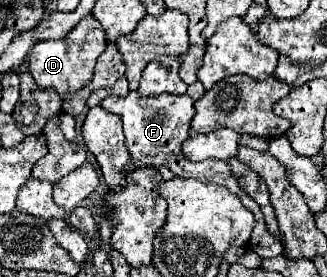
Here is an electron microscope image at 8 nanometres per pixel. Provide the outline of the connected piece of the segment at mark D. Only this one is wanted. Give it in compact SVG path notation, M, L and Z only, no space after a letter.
M86 16L64 40L44 40L28 56L28 70L42 90L54 90L62 100L82 90L94 76L96 58L106 48L106 34L94 16Z

